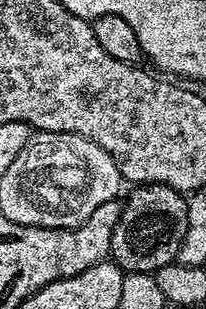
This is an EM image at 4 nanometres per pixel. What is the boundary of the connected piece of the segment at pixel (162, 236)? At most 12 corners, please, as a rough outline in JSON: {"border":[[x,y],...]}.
{"border":[[163,184],[125,197],[110,256],[126,272],[175,263],[187,197]]}

